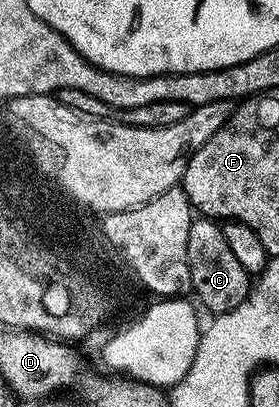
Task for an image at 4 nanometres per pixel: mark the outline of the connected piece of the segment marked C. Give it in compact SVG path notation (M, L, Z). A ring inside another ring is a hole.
M213 219L195 220L188 235L188 263L190 264L190 284L192 293L202 300L201 308L207 309L210 315L221 315L236 311L249 299L252 292L252 274L244 271L244 263L232 255L228 247L223 228Z

